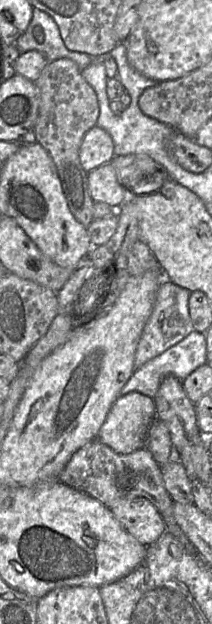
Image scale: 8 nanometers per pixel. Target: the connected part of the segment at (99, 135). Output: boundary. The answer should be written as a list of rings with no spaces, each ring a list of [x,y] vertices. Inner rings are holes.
[[[95,125],[83,137],[79,158],[85,171],[110,162],[114,158],[114,143],[108,132]]]

